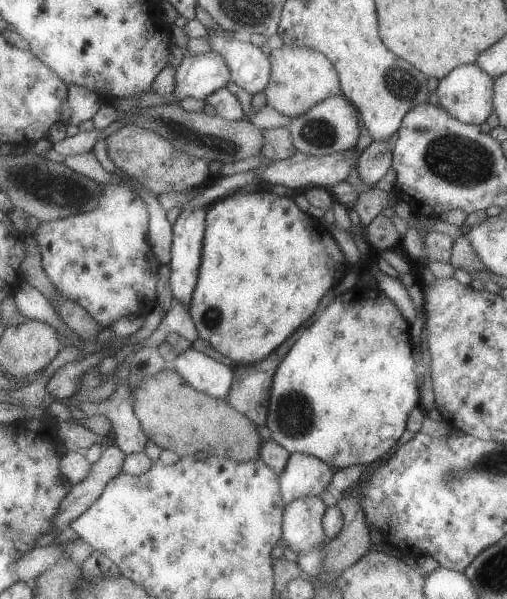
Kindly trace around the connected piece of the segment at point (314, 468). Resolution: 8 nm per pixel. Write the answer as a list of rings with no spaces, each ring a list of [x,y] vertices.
[[[289,453],[278,480],[283,508],[297,498],[318,496],[329,488],[332,475],[330,467],[318,458],[308,454]]]

